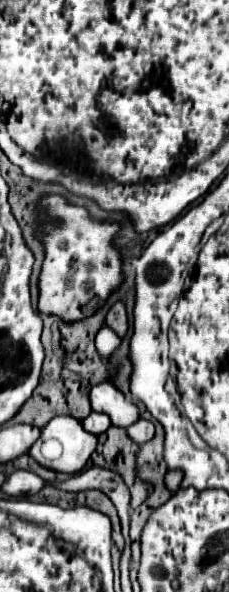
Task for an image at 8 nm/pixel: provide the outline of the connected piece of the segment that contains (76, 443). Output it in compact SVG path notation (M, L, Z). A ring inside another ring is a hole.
M63 415L63 417L51 419L47 423L47 427L41 429L41 439L31 447L29 455L47 469L75 475L87 465L95 447L97 447L97 437L85 433L85 429L81 427L81 423L77 419ZM45 439L57 439L61 443L63 453L57 461L49 461L43 457L41 445L45 443Z

